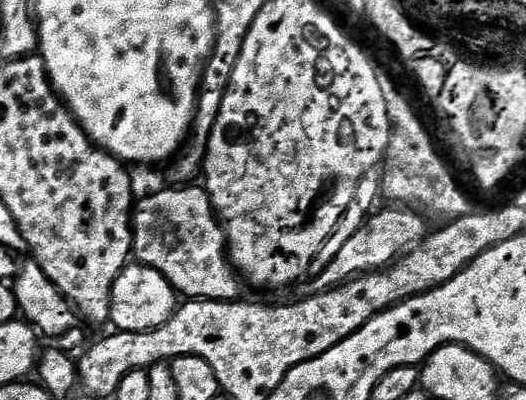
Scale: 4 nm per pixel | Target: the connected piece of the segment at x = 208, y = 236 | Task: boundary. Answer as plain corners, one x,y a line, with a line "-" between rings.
190,183
185,187
174,187
178,189
162,189
159,193
154,193
151,197
146,197
137,202
134,206
134,248
132,250
132,257
139,265
147,265
156,271
160,271
168,279
168,283
174,288
175,294
181,295
183,298
193,299
195,301
237,301
243,296
242,285
244,281
241,276
236,272
229,256
228,256
228,242
226,239
226,230
221,221
218,220
214,205
210,202
210,197
206,193
205,188
199,187
197,184

